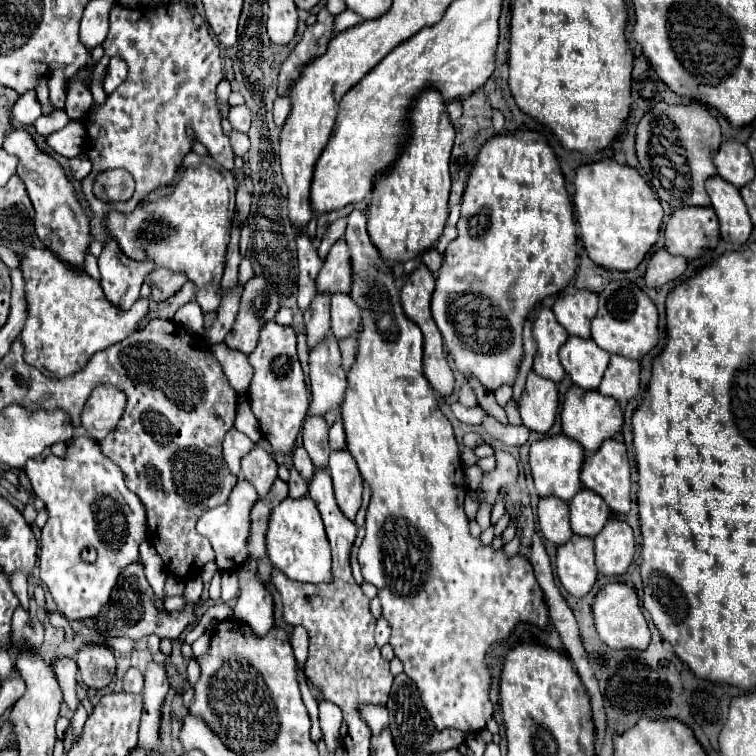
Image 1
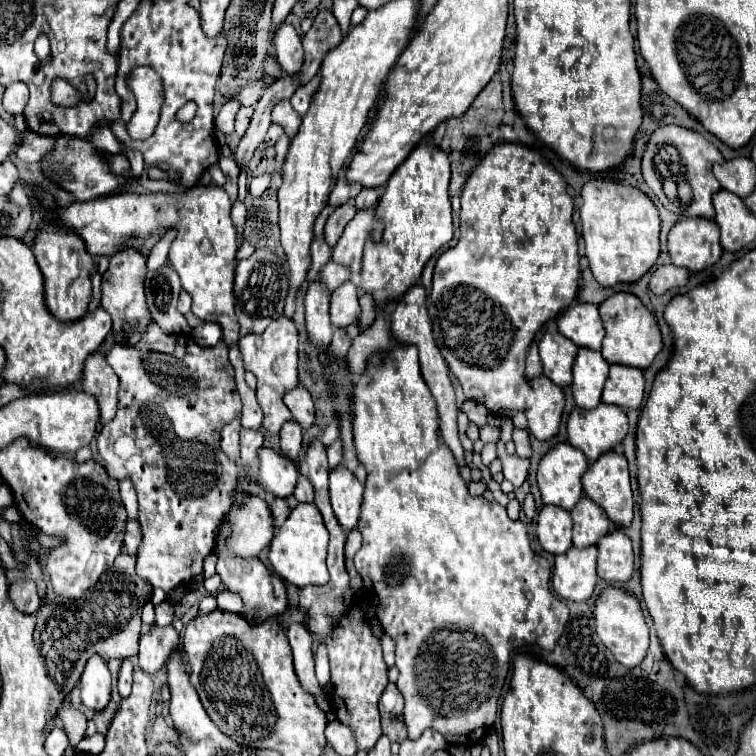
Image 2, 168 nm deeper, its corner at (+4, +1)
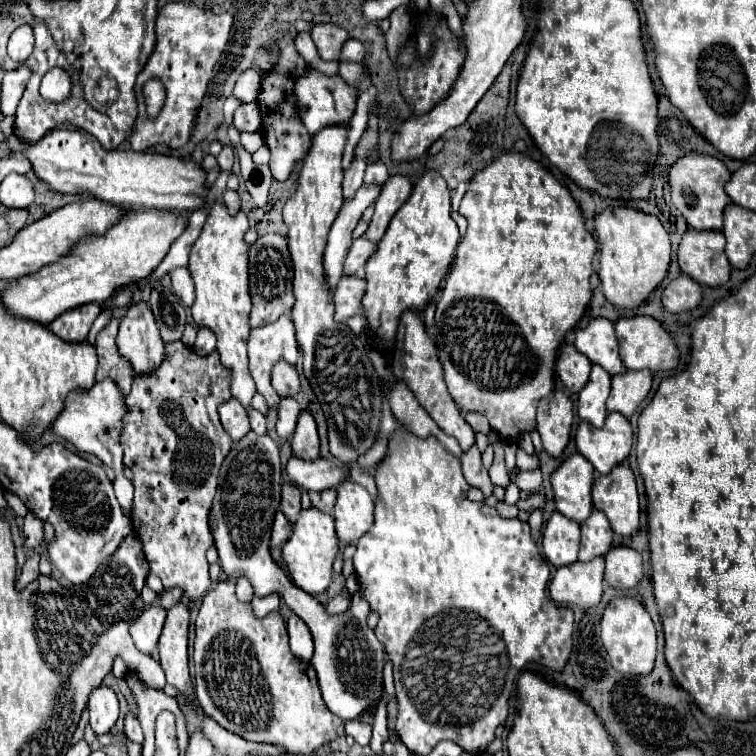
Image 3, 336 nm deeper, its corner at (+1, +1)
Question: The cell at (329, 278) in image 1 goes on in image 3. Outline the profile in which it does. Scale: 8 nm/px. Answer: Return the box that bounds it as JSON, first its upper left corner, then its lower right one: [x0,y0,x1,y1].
[365,175,413,241]

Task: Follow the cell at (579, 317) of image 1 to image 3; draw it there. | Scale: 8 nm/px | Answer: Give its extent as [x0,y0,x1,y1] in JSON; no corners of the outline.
[575,319,627,375]

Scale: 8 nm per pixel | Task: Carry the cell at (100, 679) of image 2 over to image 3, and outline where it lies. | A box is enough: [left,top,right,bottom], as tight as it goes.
[89,687,119,735]

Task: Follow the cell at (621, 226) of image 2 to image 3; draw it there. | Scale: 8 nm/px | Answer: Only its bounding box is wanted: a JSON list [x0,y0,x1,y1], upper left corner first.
[595,207,671,309]

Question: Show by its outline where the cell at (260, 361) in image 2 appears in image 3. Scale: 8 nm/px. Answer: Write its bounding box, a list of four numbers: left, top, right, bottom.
[249,315,299,409]

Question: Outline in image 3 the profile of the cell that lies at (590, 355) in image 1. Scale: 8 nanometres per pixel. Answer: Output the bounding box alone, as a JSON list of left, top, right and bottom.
[577,365,611,427]

